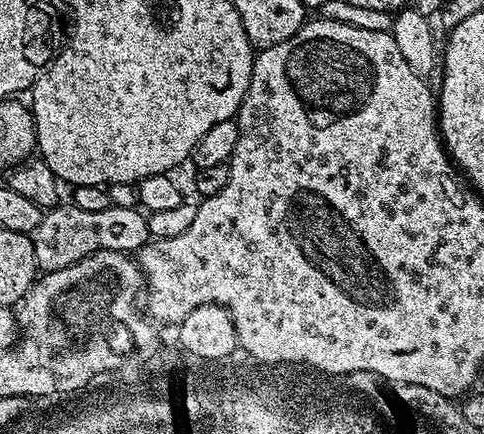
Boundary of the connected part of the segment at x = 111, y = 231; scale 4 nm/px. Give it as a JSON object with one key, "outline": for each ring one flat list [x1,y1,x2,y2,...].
{"outline":[[62,203,43,212,40,227,30,234,34,248,34,258,42,273,60,271,72,267,80,259,101,249,111,249,117,253,137,254,151,240,146,222,147,214,141,208,118,207,111,204,104,211,80,211,72,203]]}

